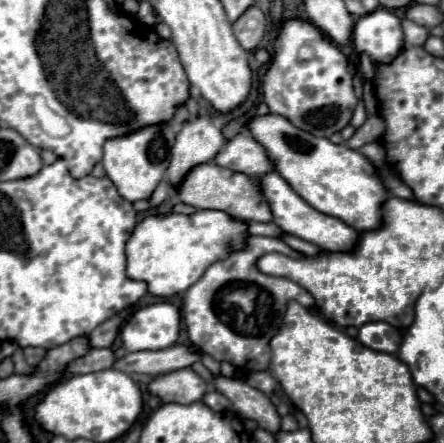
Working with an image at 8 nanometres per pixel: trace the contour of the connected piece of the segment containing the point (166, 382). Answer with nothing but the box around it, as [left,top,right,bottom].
[148,369,208,403]

